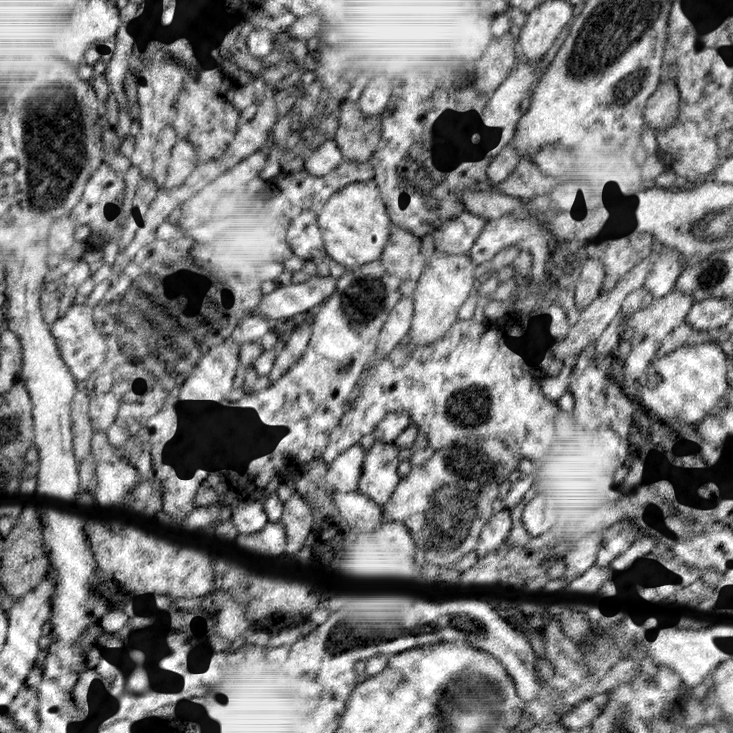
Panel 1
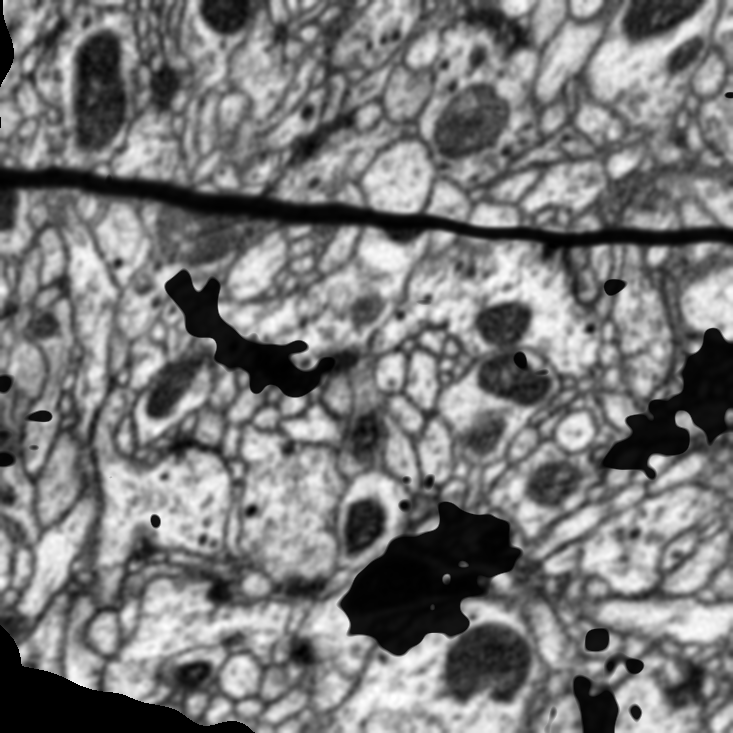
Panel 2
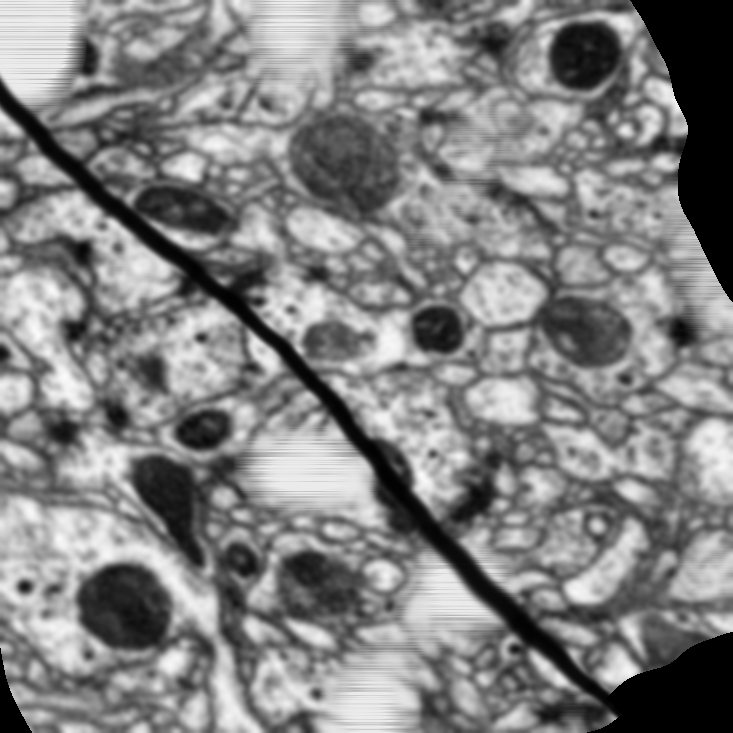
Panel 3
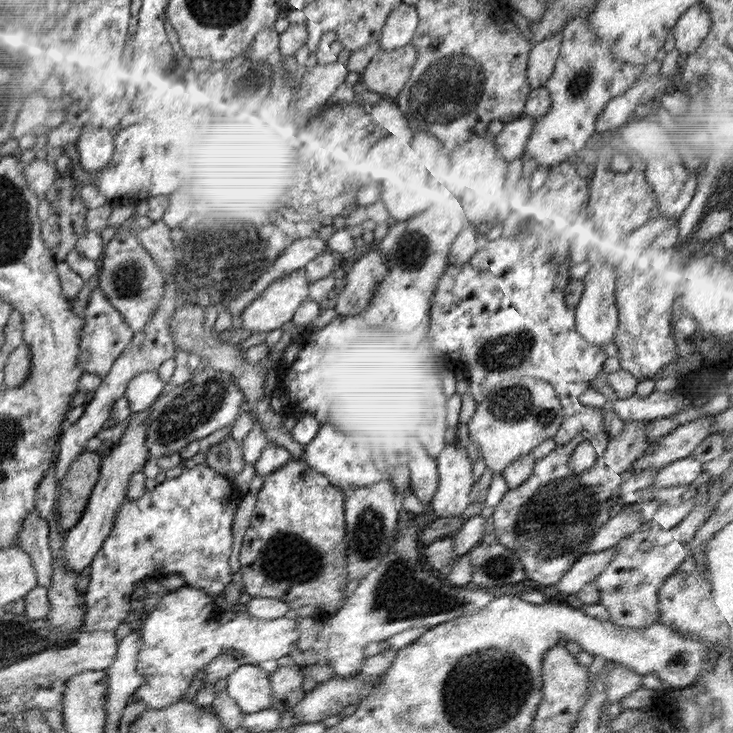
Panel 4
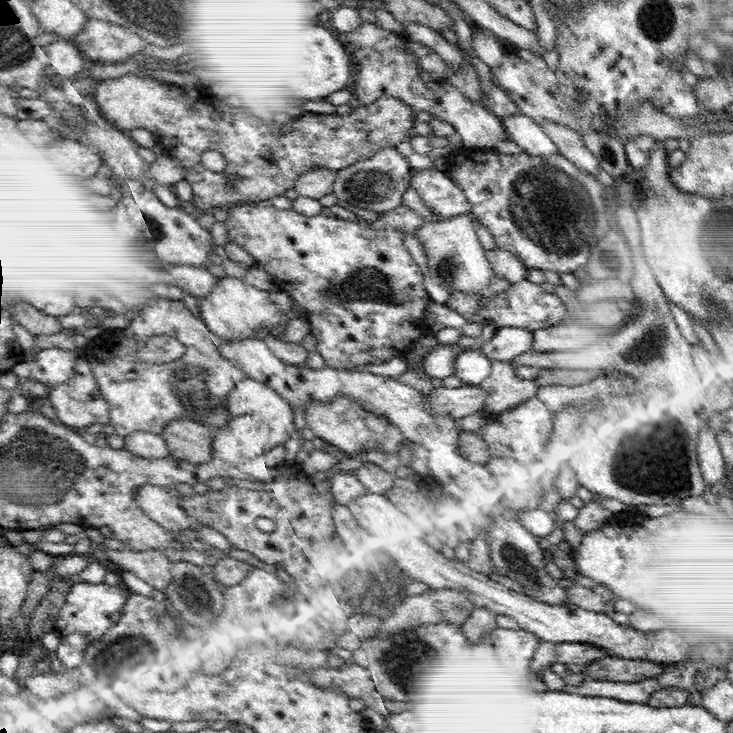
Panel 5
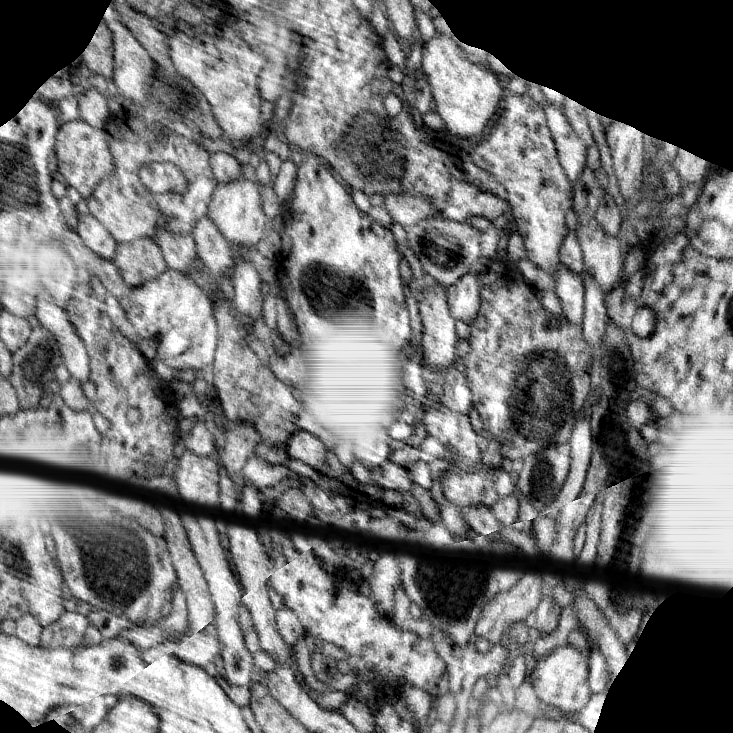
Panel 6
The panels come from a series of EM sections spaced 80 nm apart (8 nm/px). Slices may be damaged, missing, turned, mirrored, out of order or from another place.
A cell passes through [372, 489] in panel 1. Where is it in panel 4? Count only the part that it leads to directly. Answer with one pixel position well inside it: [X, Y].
[431, 434]

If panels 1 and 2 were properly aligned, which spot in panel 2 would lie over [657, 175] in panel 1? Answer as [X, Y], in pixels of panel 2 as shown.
[701, 153]

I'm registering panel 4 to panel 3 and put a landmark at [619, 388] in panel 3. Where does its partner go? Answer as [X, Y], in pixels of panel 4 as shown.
[512, 85]

